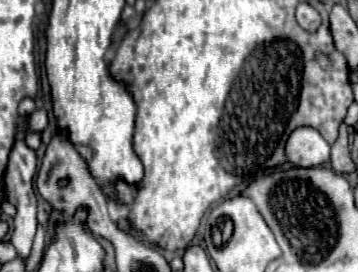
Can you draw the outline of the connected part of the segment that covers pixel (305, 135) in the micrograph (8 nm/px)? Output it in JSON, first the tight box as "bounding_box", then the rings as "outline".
{"bounding_box":[286,127,330,167],"outline":[[[298,127],[286,141],[286,159],[296,167],[318,167],[330,157],[330,145],[314,127]]]}

